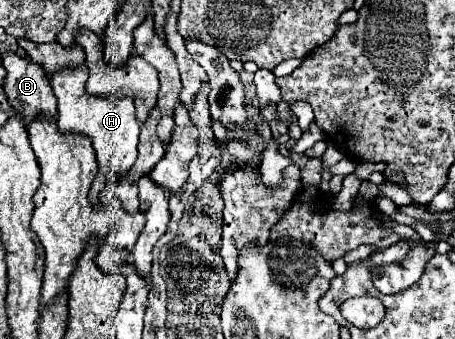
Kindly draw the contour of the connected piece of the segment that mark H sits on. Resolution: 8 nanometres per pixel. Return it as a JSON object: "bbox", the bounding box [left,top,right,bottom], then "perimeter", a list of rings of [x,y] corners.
{"bbox":[51,64,139,206],"perimeter":[[[85,64],[75,68],[61,68],[53,74],[51,86],[59,102],[59,116],[57,124],[61,132],[77,132],[83,136],[89,136],[93,142],[93,150],[97,156],[99,172],[91,184],[89,200],[91,204],[99,206],[99,194],[107,186],[107,176],[123,176],[127,170],[131,170],[135,158],[137,158],[137,138],[139,138],[139,120],[135,116],[133,98],[109,98],[109,96],[91,96],[85,90],[85,82],[89,78],[89,70]]]}

